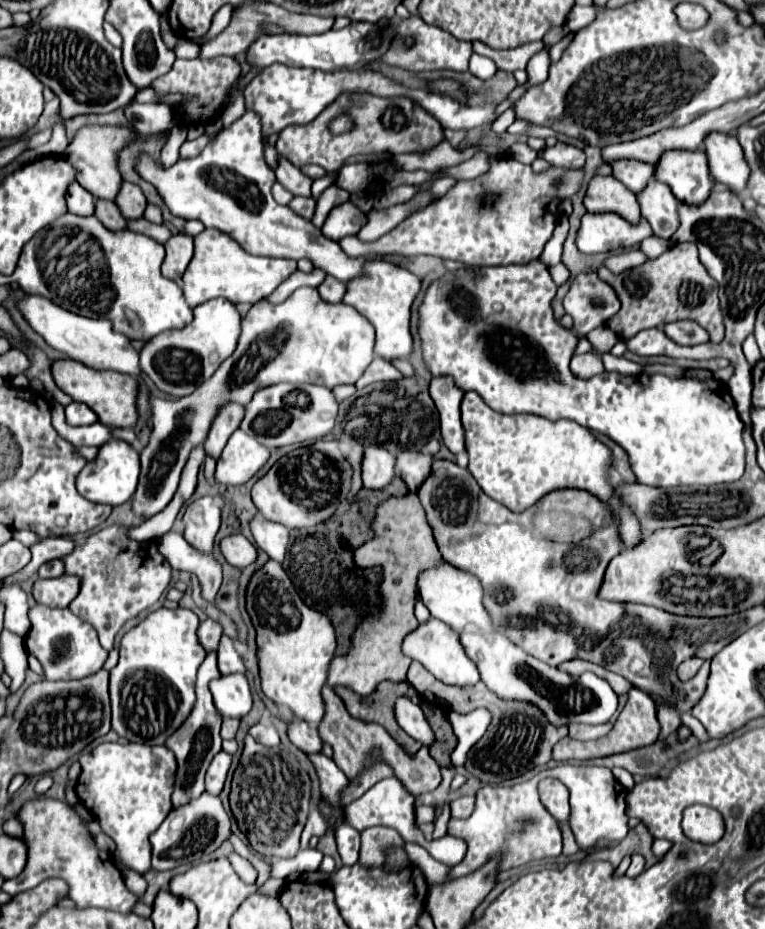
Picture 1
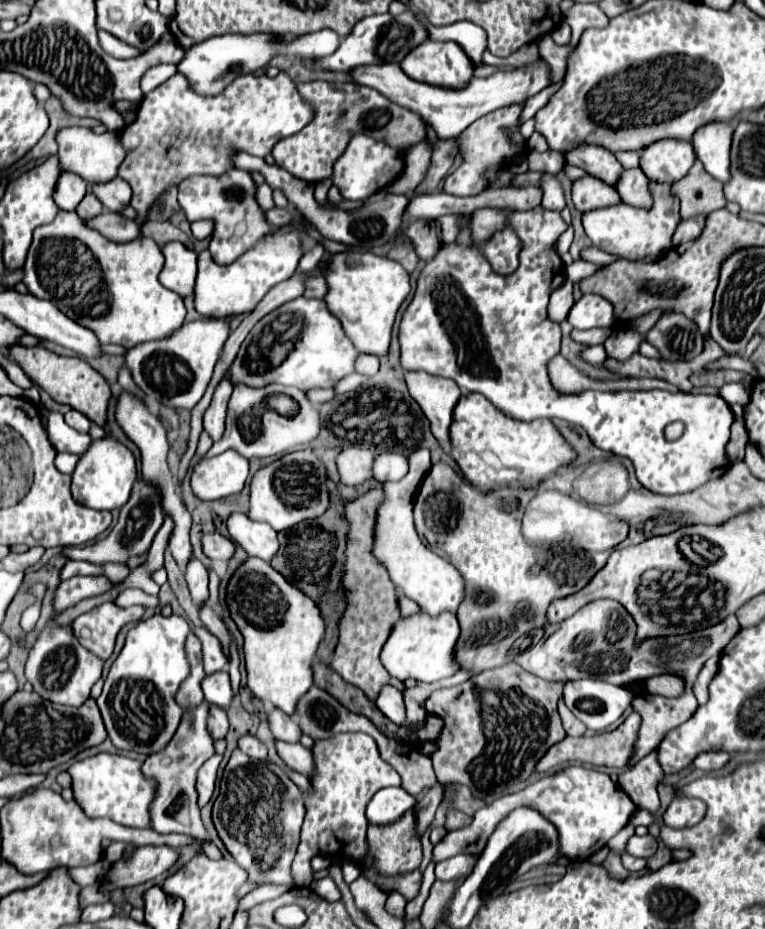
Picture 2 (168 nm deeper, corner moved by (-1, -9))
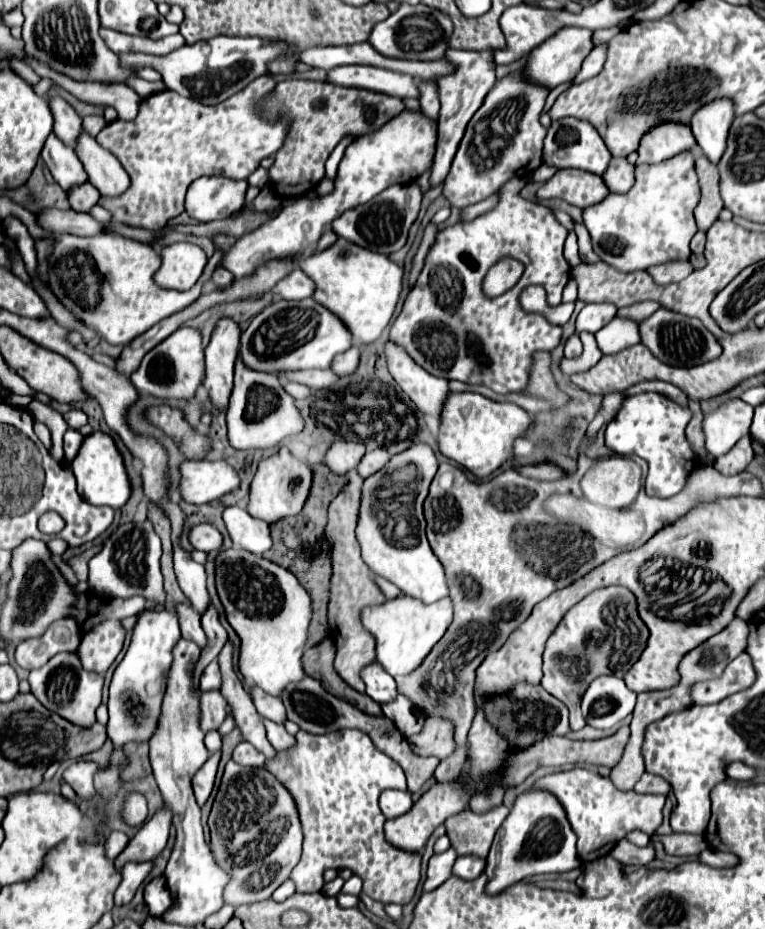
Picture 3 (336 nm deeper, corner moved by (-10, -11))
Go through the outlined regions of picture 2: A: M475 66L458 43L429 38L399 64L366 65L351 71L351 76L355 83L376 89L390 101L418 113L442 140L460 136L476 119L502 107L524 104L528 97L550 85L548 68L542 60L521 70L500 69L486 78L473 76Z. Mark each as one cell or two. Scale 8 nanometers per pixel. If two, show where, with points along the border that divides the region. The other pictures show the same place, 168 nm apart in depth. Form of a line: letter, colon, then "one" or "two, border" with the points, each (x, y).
A: two, border (399, 63), (399, 66), (411, 78), (438, 86), (460, 87), (473, 77)

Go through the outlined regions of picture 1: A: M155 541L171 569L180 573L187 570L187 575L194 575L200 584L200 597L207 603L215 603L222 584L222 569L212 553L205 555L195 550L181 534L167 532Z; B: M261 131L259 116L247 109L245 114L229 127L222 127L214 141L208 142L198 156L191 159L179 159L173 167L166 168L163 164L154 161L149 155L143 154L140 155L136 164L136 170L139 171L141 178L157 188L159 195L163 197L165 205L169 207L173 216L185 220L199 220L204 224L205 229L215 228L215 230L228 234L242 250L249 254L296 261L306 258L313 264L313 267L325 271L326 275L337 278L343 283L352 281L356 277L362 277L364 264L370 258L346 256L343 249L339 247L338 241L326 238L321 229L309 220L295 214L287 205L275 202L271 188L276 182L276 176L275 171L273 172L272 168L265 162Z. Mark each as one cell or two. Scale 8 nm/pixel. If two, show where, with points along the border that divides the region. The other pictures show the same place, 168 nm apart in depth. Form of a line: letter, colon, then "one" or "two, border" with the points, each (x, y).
A: one
B: one

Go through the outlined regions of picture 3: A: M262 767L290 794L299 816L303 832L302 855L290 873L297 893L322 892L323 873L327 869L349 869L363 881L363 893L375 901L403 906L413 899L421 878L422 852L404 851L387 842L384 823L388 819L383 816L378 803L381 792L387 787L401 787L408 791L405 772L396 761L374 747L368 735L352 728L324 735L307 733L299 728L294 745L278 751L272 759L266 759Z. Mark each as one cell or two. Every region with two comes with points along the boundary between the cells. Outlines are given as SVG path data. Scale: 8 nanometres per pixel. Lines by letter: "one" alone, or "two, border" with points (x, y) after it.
A: one

